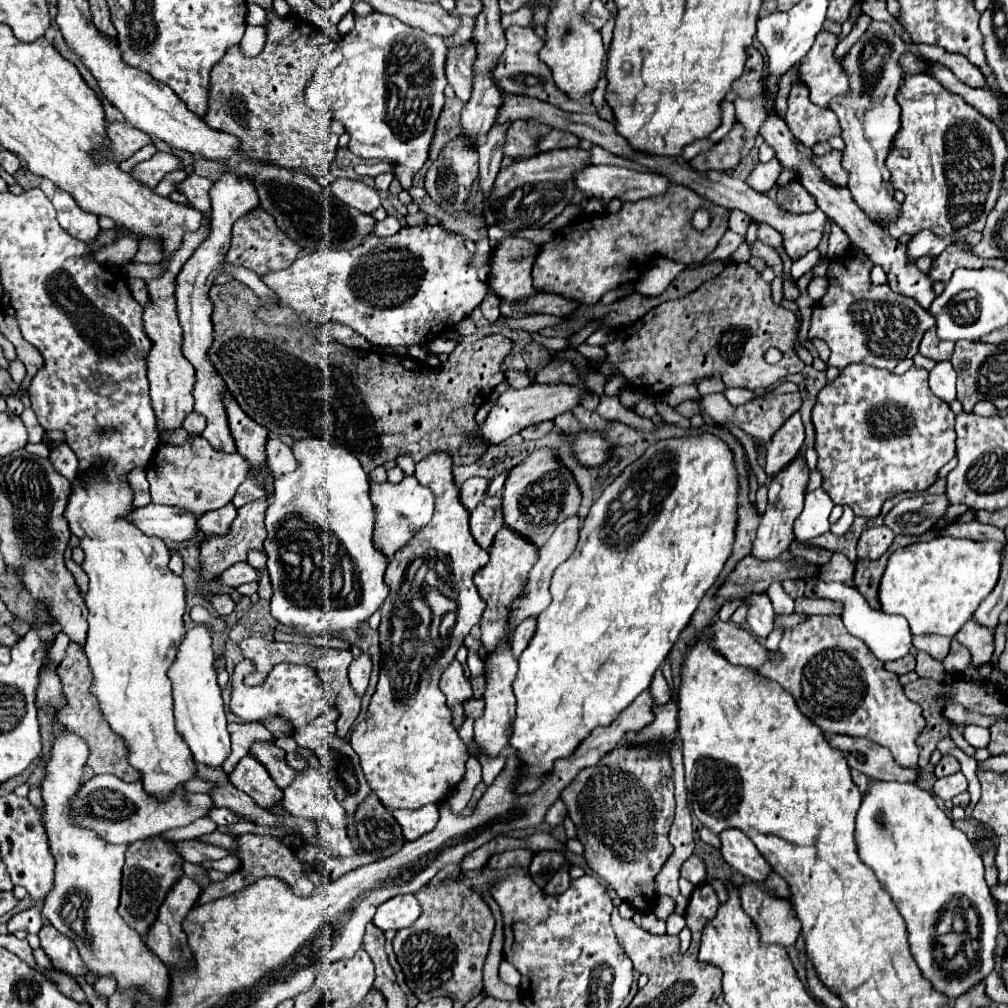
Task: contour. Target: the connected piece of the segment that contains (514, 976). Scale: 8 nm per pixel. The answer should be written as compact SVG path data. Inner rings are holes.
M502 962L500 964L500 980L504 982L504 984L510 984L510 986L520 986L520 974L518 974L518 970L510 964L510 962Z

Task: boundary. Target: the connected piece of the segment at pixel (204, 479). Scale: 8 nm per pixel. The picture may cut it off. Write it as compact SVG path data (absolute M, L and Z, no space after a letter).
M192 436L180 446L160 444L146 466L146 476L150 482L150 494L154 504L186 508L196 516L202 516L210 510L218 510L232 502L234 492L246 480L246 474L248 462L238 452L216 452L202 436Z

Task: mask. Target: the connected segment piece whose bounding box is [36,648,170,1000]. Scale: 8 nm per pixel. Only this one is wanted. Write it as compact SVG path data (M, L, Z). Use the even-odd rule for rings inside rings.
M46 648L42 668L38 670L40 684L36 688L36 708L38 710L52 708L54 742L50 756L46 758L48 762L44 762L46 776L40 784L40 790L44 800L44 828L48 834L50 852L56 858L56 874L54 874L54 888L46 894L46 900L42 904L42 914L50 920L50 924L58 932L74 940L84 964L88 964L90 974L96 976L112 974L118 980L118 988L136 988L136 992L146 988L154 998L166 1000L170 988L168 968L150 952L142 936L134 932L118 914L124 852L130 844L110 844L102 840L96 832L88 828L80 828L74 822L78 814L70 808L70 802L84 784L84 766L90 750L84 738L66 732L64 726L58 722L58 712L66 706L66 698L62 696L62 680L56 672L56 666L50 666L48 652L50 648ZM72 892L86 894L84 914L80 914L76 922L68 922L68 918L60 914L68 894Z

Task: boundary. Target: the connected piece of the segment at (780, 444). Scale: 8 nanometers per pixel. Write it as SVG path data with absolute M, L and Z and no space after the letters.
M792 414L786 424L772 436L772 440L766 444L766 474L768 478L776 476L780 470L784 470L790 462L798 458L804 444L804 426L800 420L800 414Z

